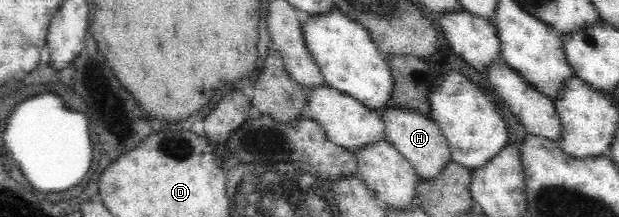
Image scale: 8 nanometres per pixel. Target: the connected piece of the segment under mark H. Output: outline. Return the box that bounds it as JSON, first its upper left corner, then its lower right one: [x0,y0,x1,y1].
[379,106,451,177]

